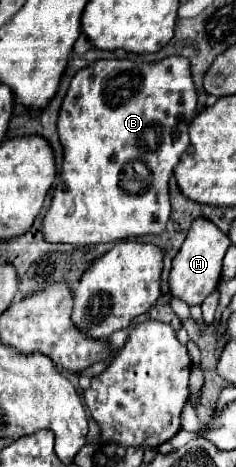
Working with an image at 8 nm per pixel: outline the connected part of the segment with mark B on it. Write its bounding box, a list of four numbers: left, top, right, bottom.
[43,55,197,245]

